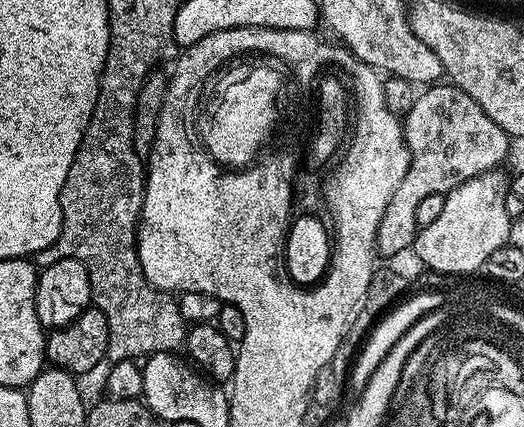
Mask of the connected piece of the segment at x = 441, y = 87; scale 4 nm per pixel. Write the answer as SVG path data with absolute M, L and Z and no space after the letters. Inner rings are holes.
M437 82L425 87L402 123L410 166L406 178L402 178L402 186L394 190L394 198L386 206L378 226L376 246L381 257L396 256L413 247L418 235L418 202L422 202L422 198L452 192L462 186L462 182L470 182L470 178L499 169L508 156L508 133L486 114L486 110L482 110L482 106L478 106L478 102L474 102L474 98L470 98L470 94L451 82Z

